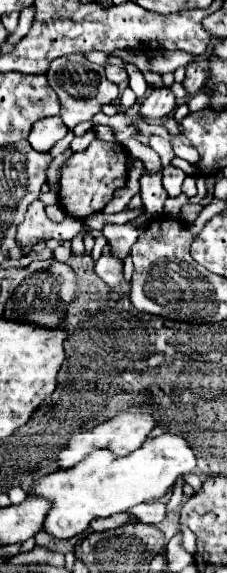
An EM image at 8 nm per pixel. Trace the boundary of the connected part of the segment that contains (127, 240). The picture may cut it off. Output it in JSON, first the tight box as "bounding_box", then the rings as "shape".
{"bounding_box":[102,214,150,260],"shape":[[[140,214],[136,220],[128,222],[128,224],[106,224],[102,228],[102,234],[106,236],[108,244],[110,244],[110,250],[112,250],[112,256],[118,258],[118,260],[126,260],[128,252],[130,252],[130,246],[136,242],[138,234],[144,230],[144,226],[148,224],[150,216],[146,214]]]}

